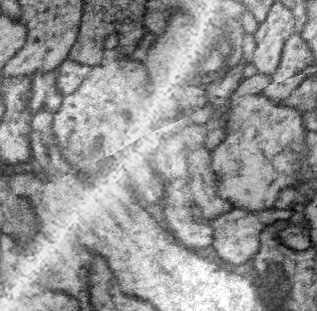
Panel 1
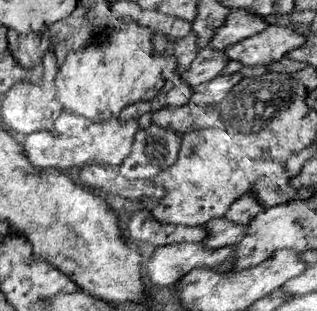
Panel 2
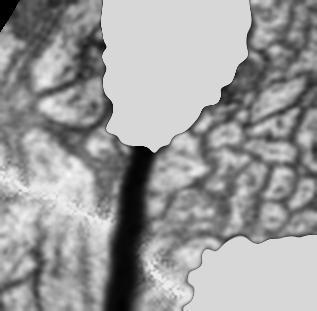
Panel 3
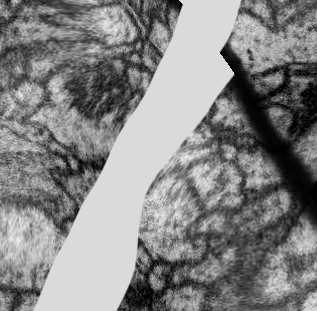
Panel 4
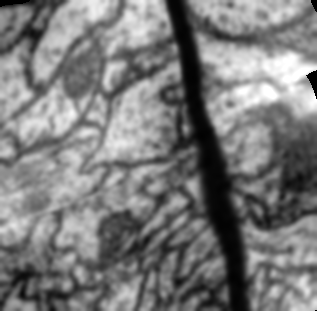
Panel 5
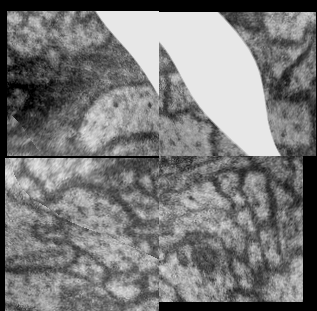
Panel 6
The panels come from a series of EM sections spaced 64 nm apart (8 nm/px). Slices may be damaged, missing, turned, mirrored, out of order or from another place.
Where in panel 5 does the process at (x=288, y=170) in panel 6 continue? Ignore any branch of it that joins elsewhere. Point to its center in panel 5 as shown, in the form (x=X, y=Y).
(x=192, y=300)

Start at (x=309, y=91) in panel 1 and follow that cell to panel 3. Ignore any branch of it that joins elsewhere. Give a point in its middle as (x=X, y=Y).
(x=227, y=163)

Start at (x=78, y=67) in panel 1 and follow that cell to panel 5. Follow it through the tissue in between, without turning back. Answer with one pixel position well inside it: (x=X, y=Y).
(x=99, y=112)

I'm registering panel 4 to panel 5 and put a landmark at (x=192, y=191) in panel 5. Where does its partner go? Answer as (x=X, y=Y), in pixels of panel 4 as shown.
(x=222, y=121)

